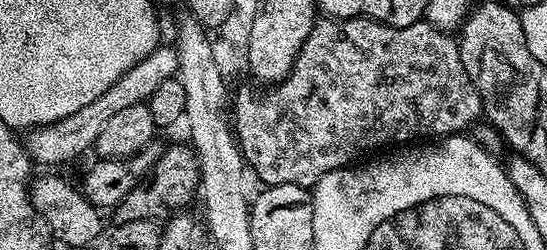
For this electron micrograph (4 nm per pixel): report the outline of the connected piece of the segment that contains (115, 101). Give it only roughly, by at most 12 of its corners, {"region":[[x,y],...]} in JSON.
{"region":[[142,59],[92,105],[25,136],[38,163],[90,151],[104,125],[154,91]]}

